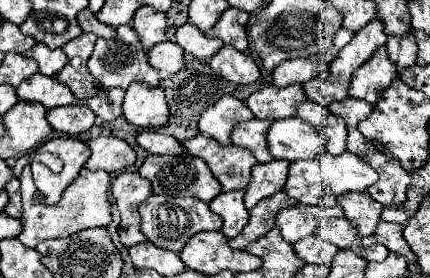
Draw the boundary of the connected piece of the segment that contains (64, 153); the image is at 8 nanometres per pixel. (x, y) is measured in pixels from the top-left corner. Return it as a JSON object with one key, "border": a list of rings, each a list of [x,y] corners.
{"border":[[[58,137],[58,139],[50,139],[46,141],[40,151],[50,151],[56,153],[64,165],[66,165],[66,187],[78,177],[80,169],[84,167],[86,159],[90,157],[90,149],[86,143],[74,139],[74,137]]]}

